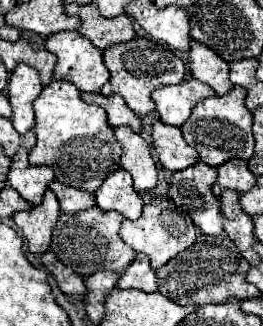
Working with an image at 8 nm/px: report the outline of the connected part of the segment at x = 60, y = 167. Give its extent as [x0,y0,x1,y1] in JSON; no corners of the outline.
[28,79,122,193]

